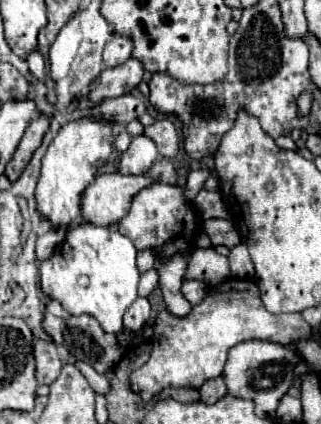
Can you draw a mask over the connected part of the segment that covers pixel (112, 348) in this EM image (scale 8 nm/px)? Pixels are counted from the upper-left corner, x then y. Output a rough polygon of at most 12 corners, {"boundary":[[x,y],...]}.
{"boundary":[[47,303],[43,329],[107,373],[125,353],[91,315]]}

